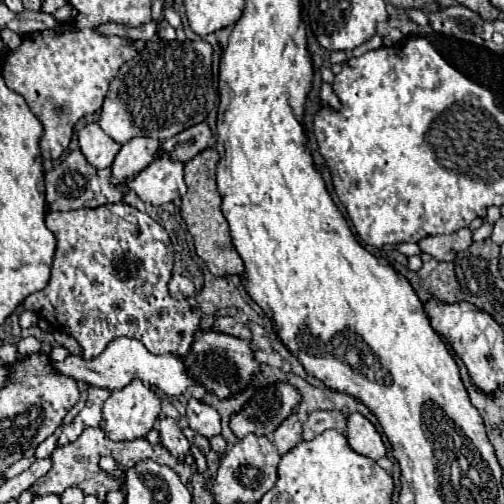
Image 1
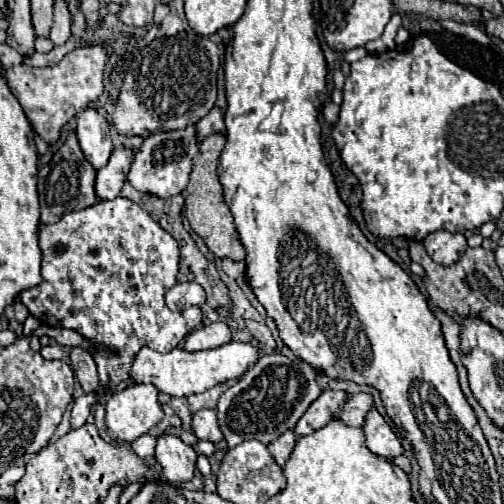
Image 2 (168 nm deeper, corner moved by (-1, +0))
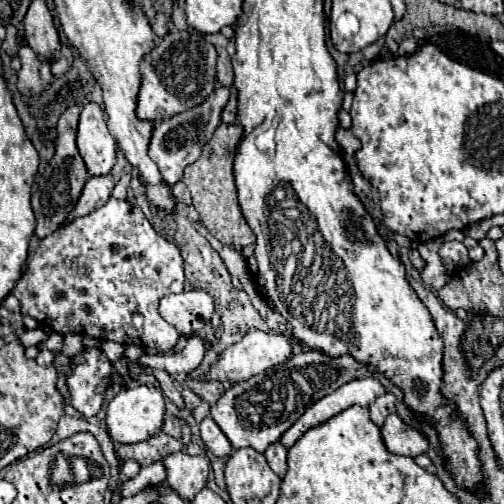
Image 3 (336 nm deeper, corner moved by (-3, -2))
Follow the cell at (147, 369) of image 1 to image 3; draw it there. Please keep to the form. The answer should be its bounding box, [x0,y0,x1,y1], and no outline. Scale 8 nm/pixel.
[207,330,293,382]

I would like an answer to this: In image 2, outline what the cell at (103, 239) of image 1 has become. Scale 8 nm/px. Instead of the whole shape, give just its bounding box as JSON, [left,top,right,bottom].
[19,198,203,396]

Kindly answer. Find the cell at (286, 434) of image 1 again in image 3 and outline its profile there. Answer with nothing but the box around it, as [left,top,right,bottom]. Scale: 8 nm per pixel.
[263,444,287,478]

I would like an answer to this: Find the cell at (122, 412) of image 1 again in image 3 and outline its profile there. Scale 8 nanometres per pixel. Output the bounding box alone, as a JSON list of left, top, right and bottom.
[105,386,165,444]

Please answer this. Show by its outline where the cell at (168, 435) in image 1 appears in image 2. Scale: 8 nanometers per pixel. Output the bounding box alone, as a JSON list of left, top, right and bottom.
[155,434,197,484]

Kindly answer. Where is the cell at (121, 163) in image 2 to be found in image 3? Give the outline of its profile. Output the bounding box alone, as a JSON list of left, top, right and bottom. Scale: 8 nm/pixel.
[59,176,113,226]

